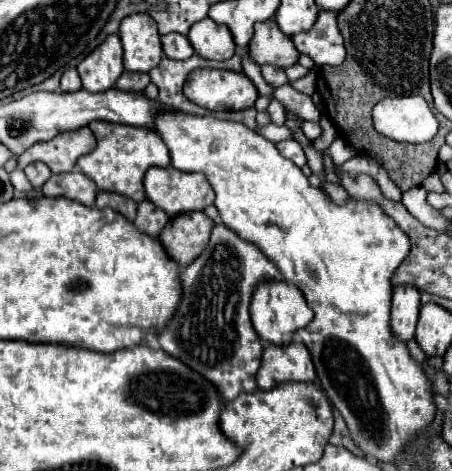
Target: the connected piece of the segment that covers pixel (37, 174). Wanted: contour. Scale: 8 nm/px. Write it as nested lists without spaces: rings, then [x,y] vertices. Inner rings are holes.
[[[42,161],[30,163],[30,165],[24,169],[24,173],[26,173],[26,177],[28,177],[28,181],[32,183],[32,187],[34,187],[34,189],[42,187],[42,185],[50,179],[50,175],[52,175],[50,167],[48,167],[46,163],[42,163]]]

